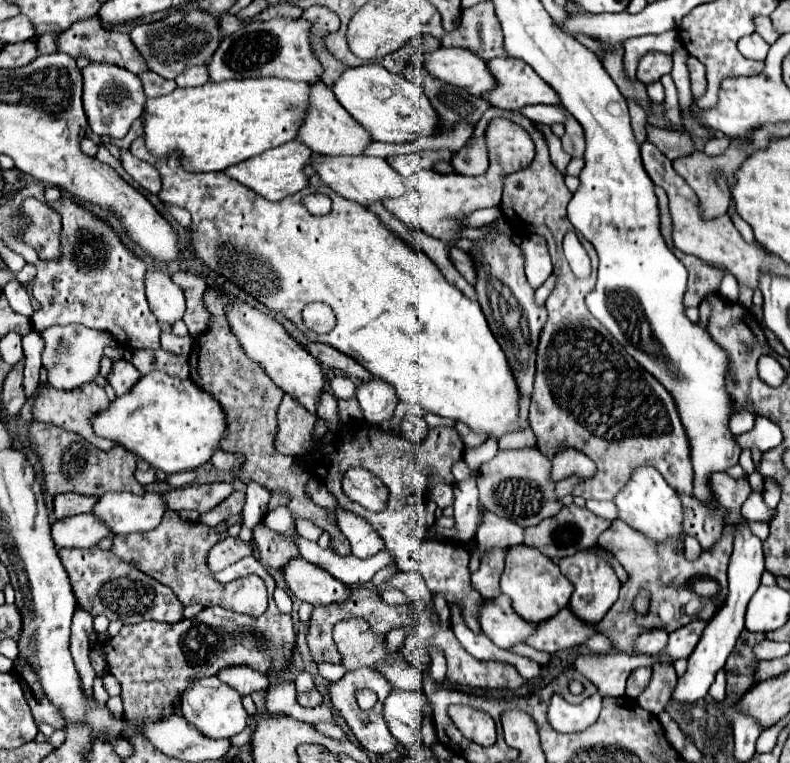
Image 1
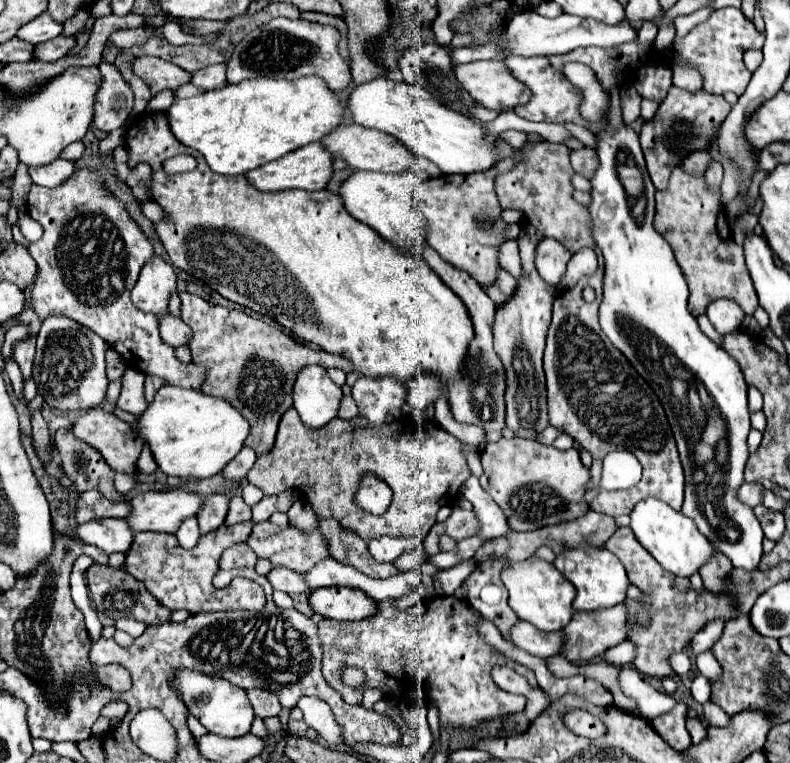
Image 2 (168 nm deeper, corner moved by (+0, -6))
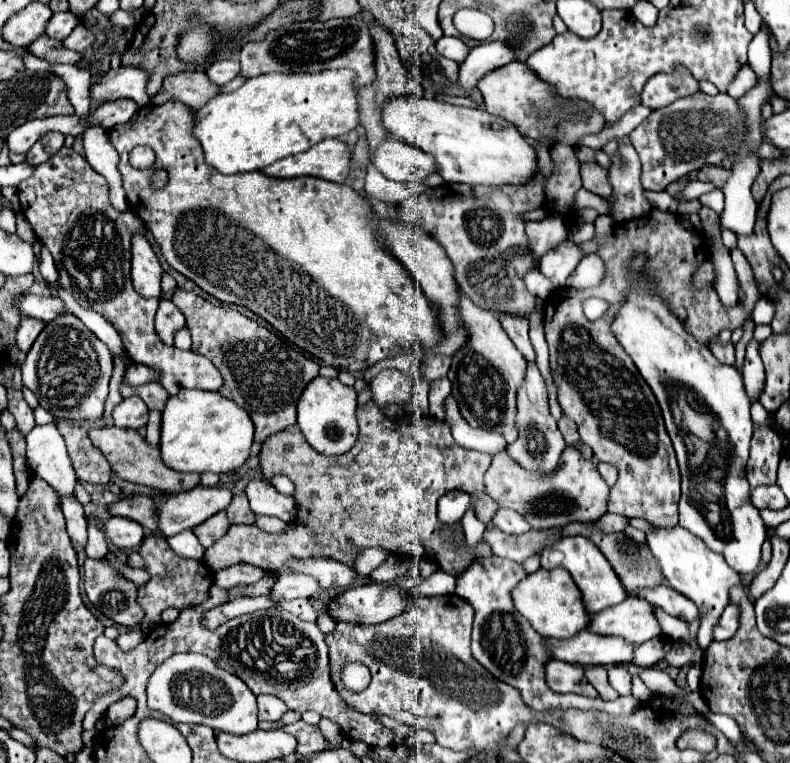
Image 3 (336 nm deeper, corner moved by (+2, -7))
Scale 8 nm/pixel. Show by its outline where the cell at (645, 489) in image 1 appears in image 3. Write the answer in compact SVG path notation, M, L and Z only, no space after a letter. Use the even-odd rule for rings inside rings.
M653 525L651 531L647 531L647 545L649 545L653 557L659 561L659 567L661 567L665 579L669 581L669 585L673 589L677 589L679 593L683 593L685 597L689 597L691 601L695 601L697 607L703 611L697 641L699 641L701 651L707 651L709 641L713 637L711 635L713 625L717 623L721 611L729 603L729 587L741 583L739 573L733 571L719 553L713 553L697 535L689 533L687 529L683 529L679 525L669 527L669 529Z

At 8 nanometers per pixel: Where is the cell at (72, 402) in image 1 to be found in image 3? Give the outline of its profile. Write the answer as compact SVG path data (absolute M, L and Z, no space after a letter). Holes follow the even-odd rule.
M115 425L113 427L91 427L89 429L89 439L97 449L101 449L105 459L111 463L113 473L119 475L125 481L131 481L131 483L137 483L137 485L147 485L147 487L169 491L169 493L187 491L187 489L199 485L199 475L177 473L173 469L167 469L165 463L159 457L159 449L147 445L145 439L133 429L121 429L121 427L115 427Z

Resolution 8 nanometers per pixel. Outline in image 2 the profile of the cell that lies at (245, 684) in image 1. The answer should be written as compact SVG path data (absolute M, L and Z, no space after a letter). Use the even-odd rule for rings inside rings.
M253 688L253 690L247 690L247 696L249 696L249 700L255 708L255 714L259 718L277 716L281 712L281 704L273 692L267 692L263 688Z

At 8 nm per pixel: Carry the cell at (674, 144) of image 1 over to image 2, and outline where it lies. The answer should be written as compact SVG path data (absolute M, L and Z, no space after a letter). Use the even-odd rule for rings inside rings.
M693 152L685 158L685 172L691 176L703 176L709 164L713 162L713 156L707 152Z

